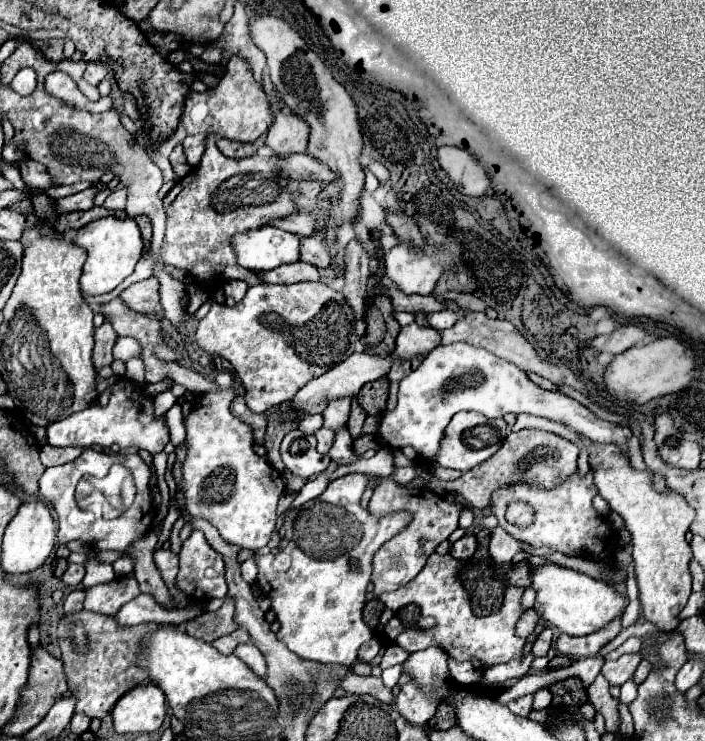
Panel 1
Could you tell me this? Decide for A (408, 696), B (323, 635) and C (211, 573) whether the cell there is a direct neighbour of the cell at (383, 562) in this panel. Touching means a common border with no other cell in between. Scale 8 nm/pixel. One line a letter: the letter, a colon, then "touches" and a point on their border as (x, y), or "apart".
A: apart
B: touches (387, 539)
C: apart

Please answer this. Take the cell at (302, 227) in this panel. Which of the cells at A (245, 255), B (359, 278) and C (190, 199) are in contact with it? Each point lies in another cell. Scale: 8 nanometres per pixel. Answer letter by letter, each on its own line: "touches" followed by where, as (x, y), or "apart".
A: touches (284, 229)
B: apart
C: touches (282, 216)

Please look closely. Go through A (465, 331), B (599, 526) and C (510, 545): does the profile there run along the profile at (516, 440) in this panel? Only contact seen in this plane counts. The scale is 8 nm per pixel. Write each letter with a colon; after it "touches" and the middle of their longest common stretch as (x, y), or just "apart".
A: apart
B: touches (529, 481)
C: apart

